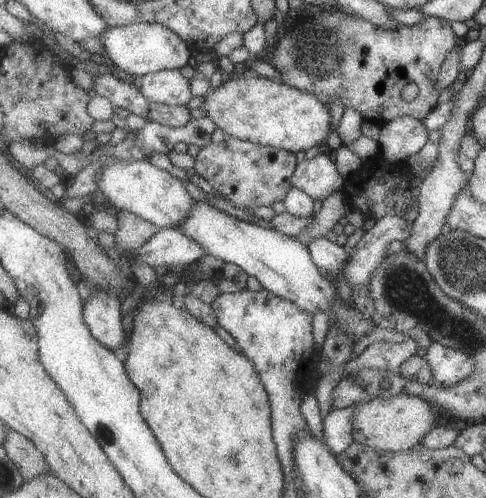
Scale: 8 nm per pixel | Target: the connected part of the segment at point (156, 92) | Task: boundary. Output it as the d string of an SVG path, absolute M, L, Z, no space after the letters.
M181 69L162 70L134 77L135 86L152 103L185 106L191 102L191 82Z

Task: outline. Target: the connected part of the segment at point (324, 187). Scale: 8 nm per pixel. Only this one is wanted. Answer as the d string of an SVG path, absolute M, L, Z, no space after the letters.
M327 152L316 157L303 159L296 168L294 186L304 190L317 202L323 202L334 192L343 191L345 180L339 172L336 162Z

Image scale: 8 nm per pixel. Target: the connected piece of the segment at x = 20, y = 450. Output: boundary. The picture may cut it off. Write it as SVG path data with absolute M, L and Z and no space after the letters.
M8 425L7 440L3 446L11 456L11 460L14 460L15 464L19 466L19 470L23 473L26 481L52 472L47 457L39 450L39 447Z

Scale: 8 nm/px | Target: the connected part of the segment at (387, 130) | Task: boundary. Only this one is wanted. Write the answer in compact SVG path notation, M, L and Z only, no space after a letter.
M399 116L381 125L379 149L389 162L407 160L421 152L429 142L429 129L425 122L411 116Z

